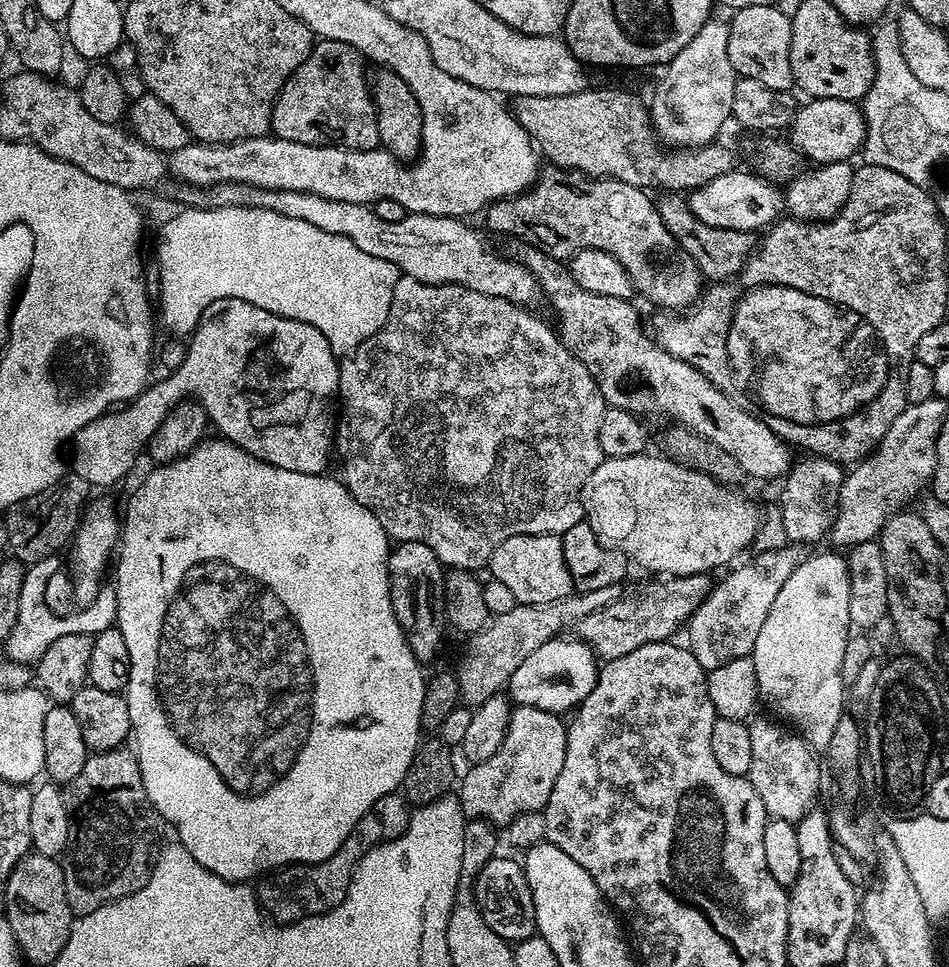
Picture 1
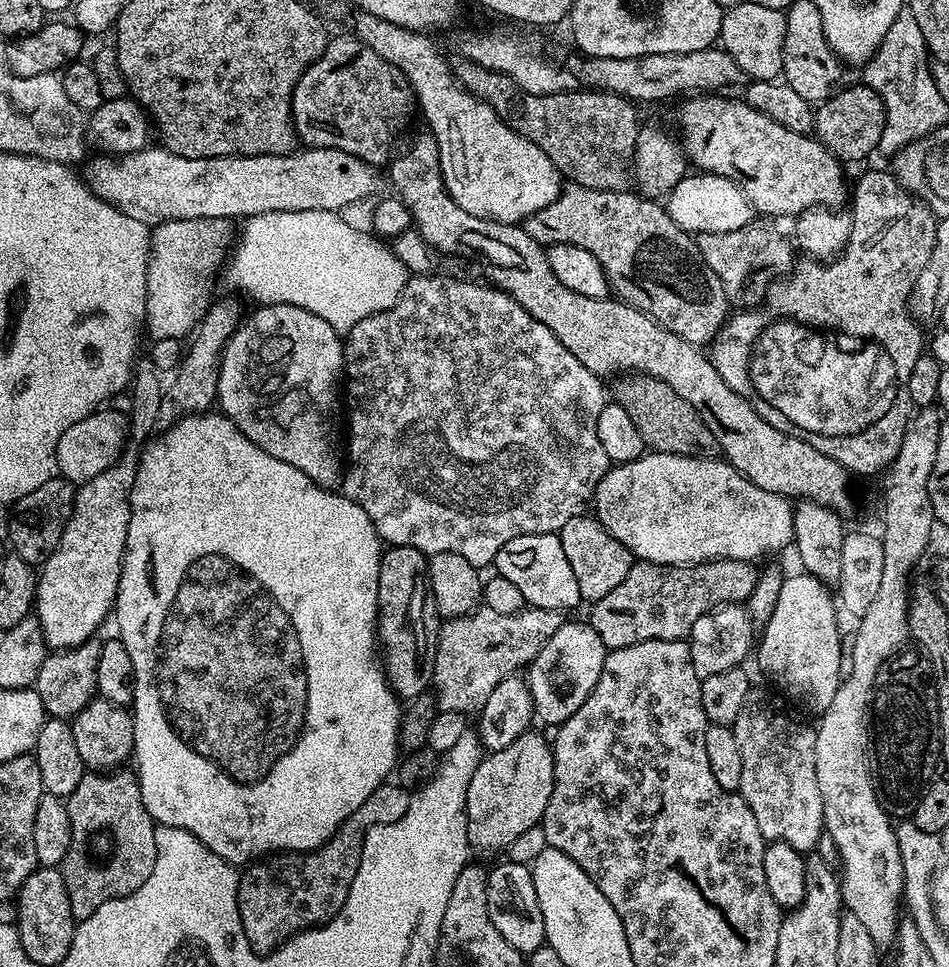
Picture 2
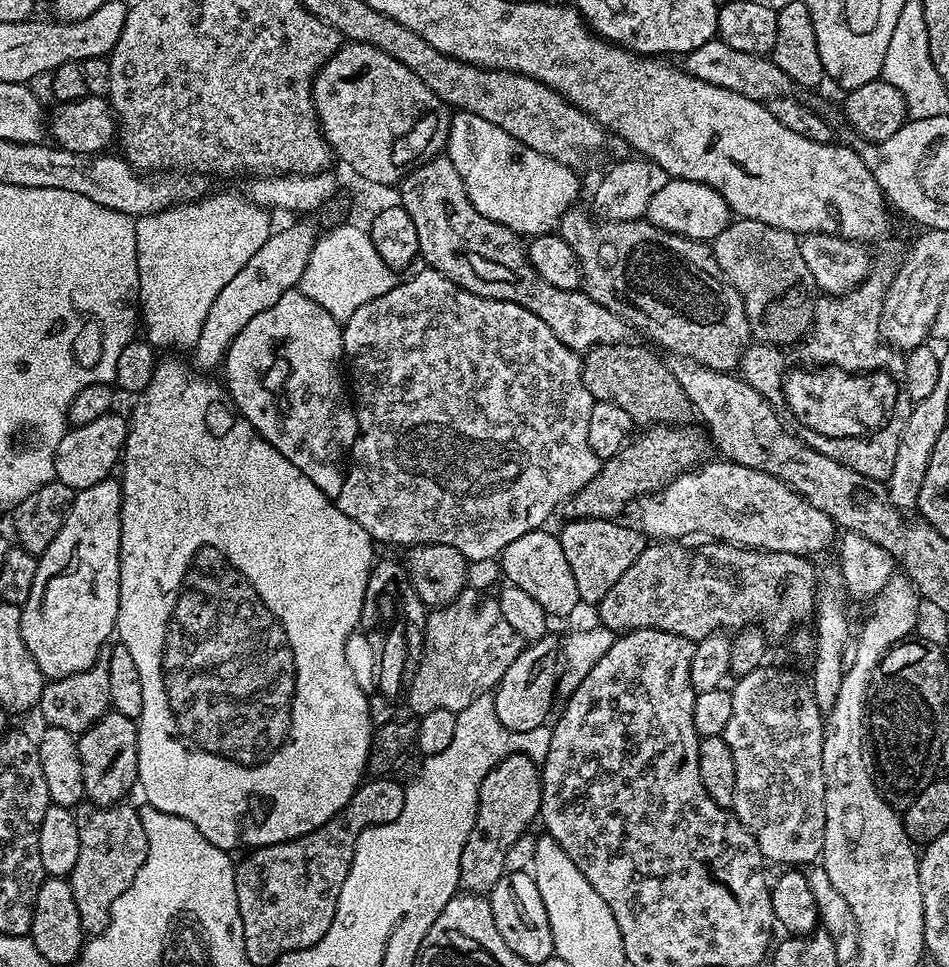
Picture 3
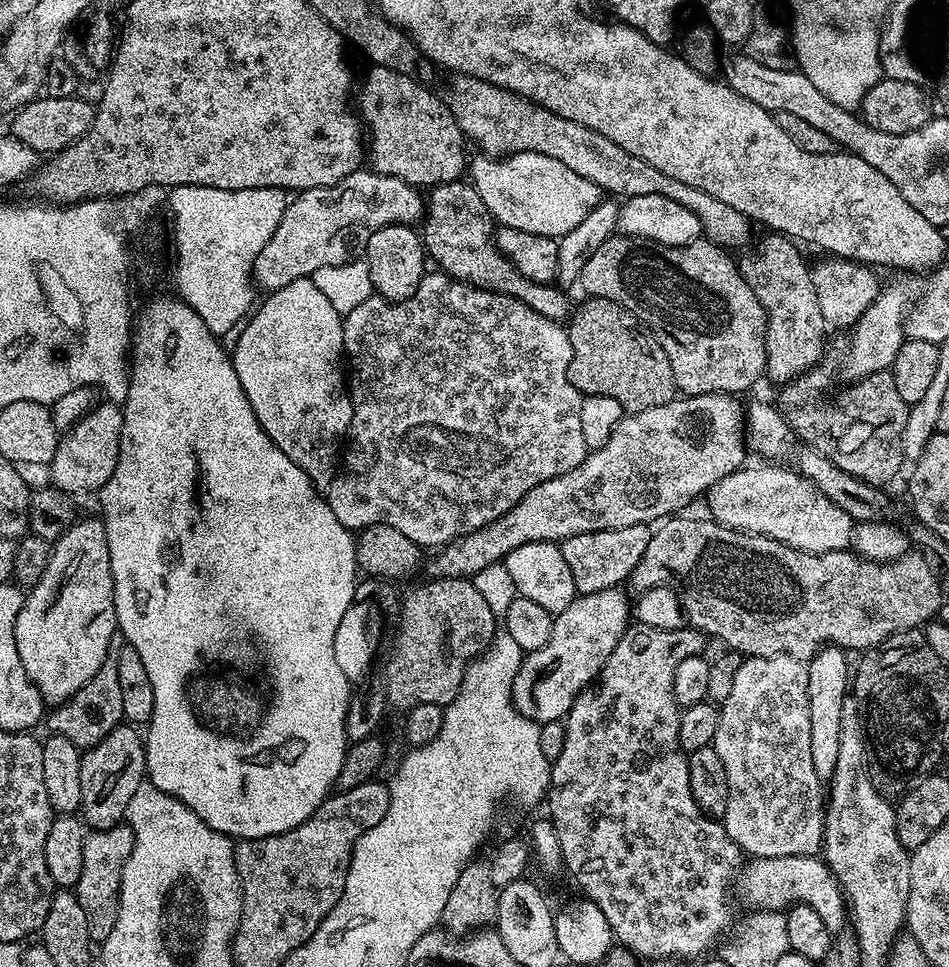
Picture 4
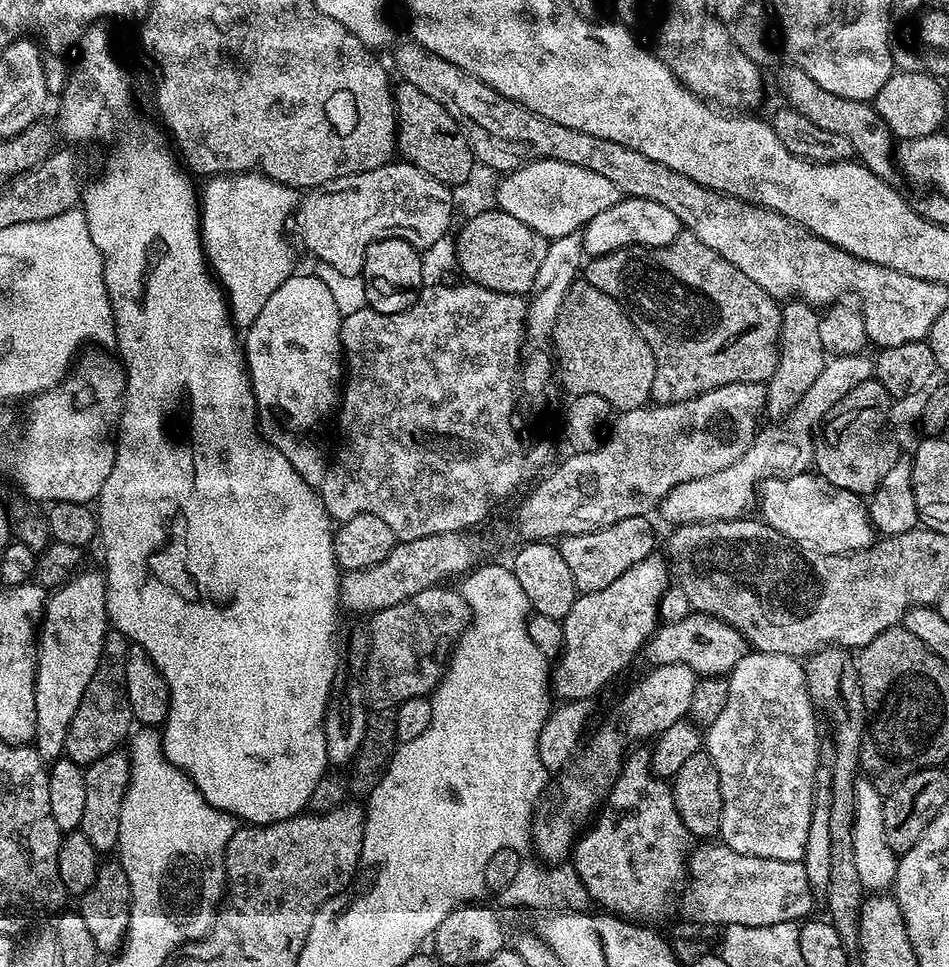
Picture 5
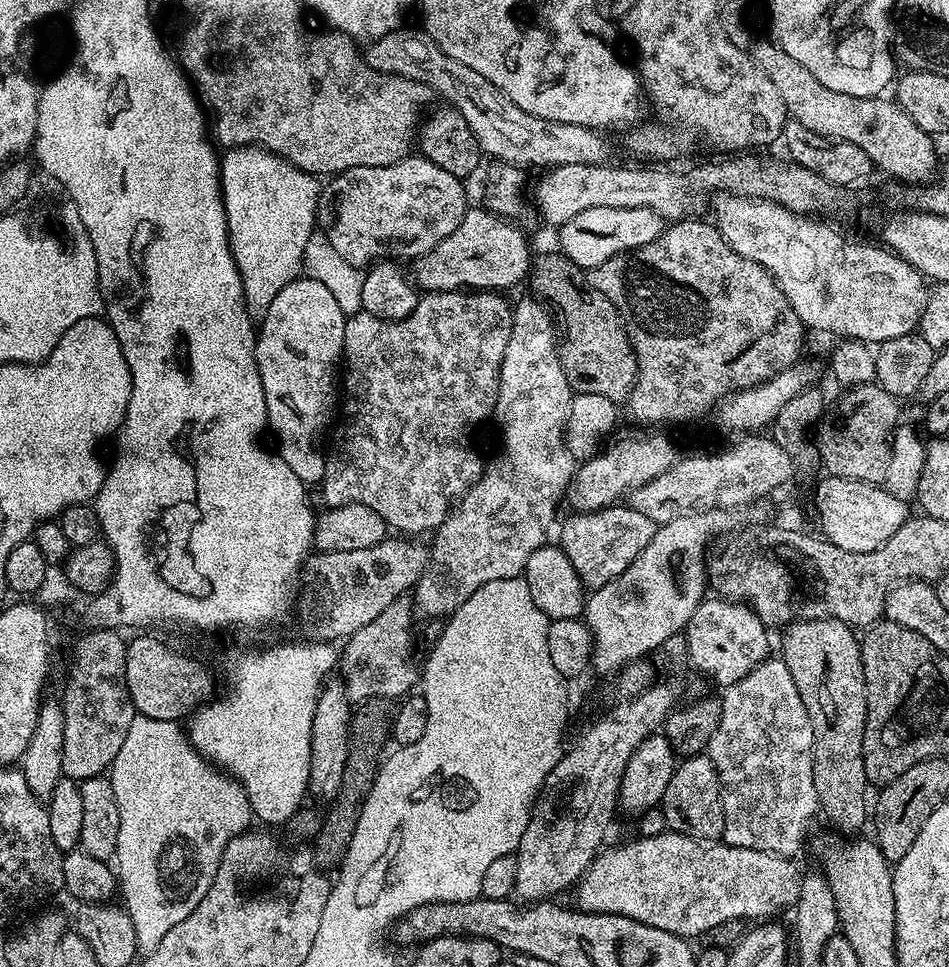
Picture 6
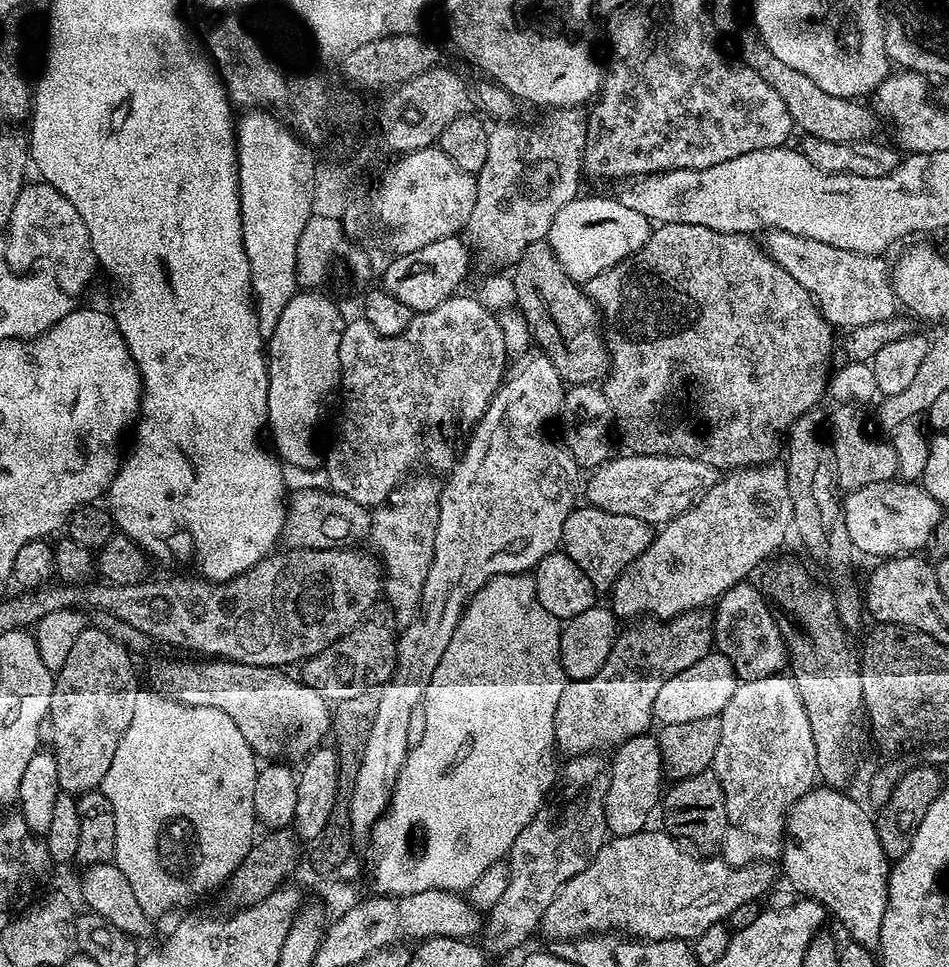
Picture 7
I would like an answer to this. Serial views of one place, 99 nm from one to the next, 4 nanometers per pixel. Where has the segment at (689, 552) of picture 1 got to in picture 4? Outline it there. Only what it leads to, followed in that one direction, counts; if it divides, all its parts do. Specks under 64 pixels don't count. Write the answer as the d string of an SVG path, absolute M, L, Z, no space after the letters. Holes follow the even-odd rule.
M760 462L757 468L745 466L734 474L722 478L706 493L711 519L716 523L732 528L736 532L752 532L755 536L769 536L794 550L803 552L843 552L849 547L854 536L854 521L842 506L834 506L814 482L788 466L776 462Z

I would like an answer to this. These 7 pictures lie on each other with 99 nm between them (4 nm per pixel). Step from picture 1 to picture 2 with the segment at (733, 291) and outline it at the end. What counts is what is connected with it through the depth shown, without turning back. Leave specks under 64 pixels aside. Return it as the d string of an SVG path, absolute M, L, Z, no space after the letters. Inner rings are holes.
M767 290L761 308L762 314L733 313L725 320L723 327L716 332L710 345L710 359L715 369L718 370L719 376L735 393L750 401L752 408L759 415L764 413L764 404L768 404L768 408L772 408L772 412L776 414L782 412L770 398L766 398L762 394L762 390L758 388L756 378L754 378L754 362L756 362L756 354L758 354L758 348L760 348L764 336L772 328L782 326L782 324L796 326L802 332L814 334L814 336L822 338L824 342L828 342L828 346L832 346L834 350L850 354L850 356L864 354L870 348L884 354L892 366L892 382L890 382L890 392L888 392L890 398L884 400L882 406L878 406L878 412L888 412L892 416L892 408L896 408L896 404L900 404L900 396L909 394L910 376L900 376L900 368L896 368L896 356L892 356L892 352L888 352L888 344L884 344L884 340L880 340L880 336L876 336L876 332L872 332L872 336L868 336L868 332L852 332L852 328L844 328L844 324L828 324L828 320L824 320L824 324L816 324L816 320L800 320L800 316L796 316L796 312L792 312L792 308L796 308L796 304L772 304L772 293Z

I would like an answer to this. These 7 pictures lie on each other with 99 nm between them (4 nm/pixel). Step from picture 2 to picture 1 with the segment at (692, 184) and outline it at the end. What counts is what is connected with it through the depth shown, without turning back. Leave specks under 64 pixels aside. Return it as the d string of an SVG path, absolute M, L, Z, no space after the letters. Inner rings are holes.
M733 170L722 174L722 178L714 178L714 182L706 182L706 186L693 188L687 193L686 199L690 210L698 218L702 218L706 226L756 232L767 229L781 215L779 212L785 207L781 189L776 189L779 187L773 186L755 171L740 171Z

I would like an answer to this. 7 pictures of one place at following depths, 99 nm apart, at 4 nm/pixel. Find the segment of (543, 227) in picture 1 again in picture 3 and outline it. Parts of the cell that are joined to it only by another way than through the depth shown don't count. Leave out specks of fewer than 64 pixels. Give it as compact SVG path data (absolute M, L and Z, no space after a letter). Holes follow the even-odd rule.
M573 210L566 213L560 219L558 225L559 236L574 249L576 257L580 259L582 291L590 298L594 298L594 302L598 302L598 306L606 306L606 310L610 310L614 314L618 314L622 319L627 320L633 329L641 328L653 340L653 342L651 341L653 345L661 344L666 351L673 352L676 358L679 358L681 361L701 364L715 372L731 373L733 370L739 369L741 356L750 344L750 339L748 339L748 332L750 336L748 312L744 308L744 300L738 294L736 287L722 274L722 270L716 261L716 255L712 253L711 247L699 240L691 240L685 236L675 236L672 232L667 232L658 226L648 223L647 219L644 218L597 223L591 215L589 216L584 212L579 212L579 210Z

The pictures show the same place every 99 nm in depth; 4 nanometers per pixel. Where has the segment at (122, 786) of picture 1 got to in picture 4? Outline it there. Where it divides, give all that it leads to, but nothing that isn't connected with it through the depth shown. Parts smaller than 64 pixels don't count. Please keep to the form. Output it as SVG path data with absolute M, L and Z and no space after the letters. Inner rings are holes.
M124 822L106 830L89 831L84 837L82 878L78 878L74 891L78 902L82 902L82 910L86 910L86 930L93 942L103 942L110 938L110 930L114 930L114 922L118 922L122 870L134 850L135 837L132 829Z

